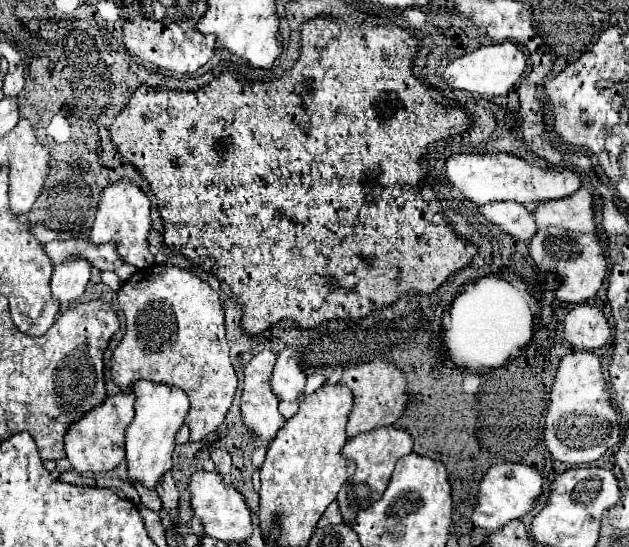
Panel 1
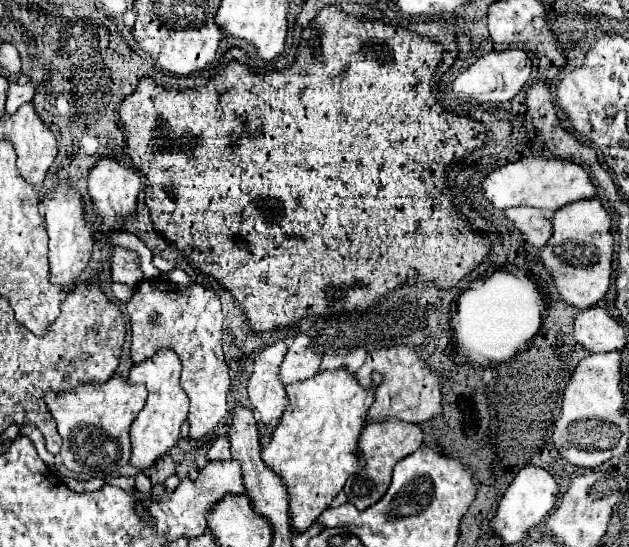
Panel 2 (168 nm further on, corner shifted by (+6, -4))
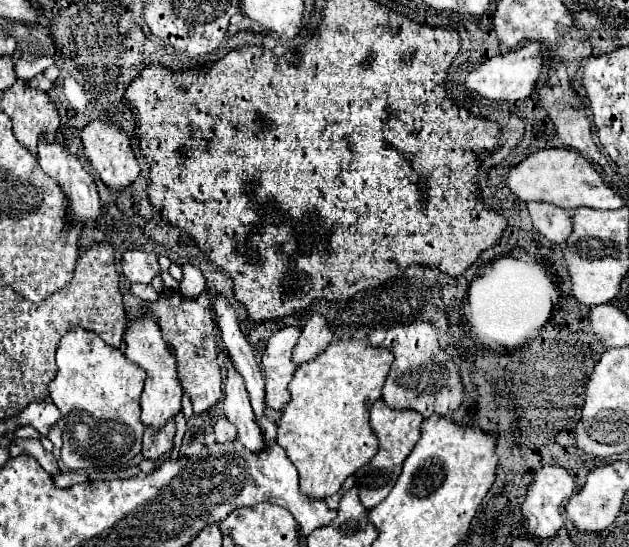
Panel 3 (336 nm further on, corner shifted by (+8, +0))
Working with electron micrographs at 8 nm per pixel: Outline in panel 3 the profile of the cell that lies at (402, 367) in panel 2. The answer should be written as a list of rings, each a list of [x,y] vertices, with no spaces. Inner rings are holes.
[[[412,322],[388,330],[382,346],[394,352],[394,364],[382,390],[382,400],[396,410],[416,410],[424,418],[432,414],[448,416],[464,400],[464,384],[456,362],[450,360],[446,350],[438,344],[438,336],[430,322]]]

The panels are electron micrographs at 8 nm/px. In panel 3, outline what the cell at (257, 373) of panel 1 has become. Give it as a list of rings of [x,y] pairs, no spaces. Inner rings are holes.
[[[288,326],[274,332],[268,340],[268,346],[262,356],[264,378],[266,378],[266,406],[282,410],[288,400],[288,382],[294,376],[296,364],[292,362],[292,350],[300,338],[300,328]]]

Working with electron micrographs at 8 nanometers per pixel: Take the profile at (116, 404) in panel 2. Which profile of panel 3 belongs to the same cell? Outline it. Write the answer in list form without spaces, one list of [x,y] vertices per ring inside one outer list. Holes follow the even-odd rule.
[[[78,326],[62,336],[56,364],[58,374],[48,388],[50,398],[60,410],[58,428],[64,434],[62,462],[70,470],[102,470],[136,458],[144,432],[144,424],[140,422],[144,368],[130,362],[122,350],[108,346],[94,332]]]

